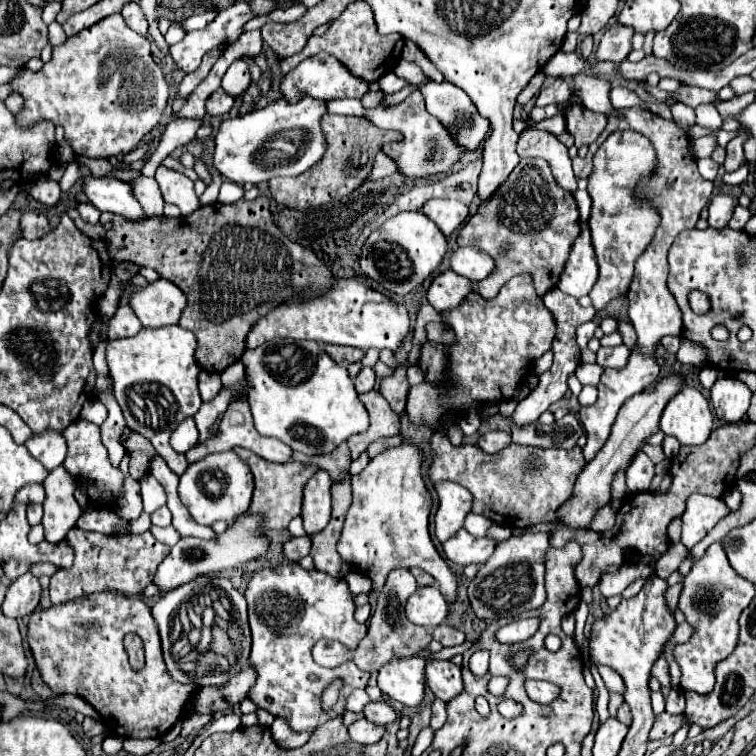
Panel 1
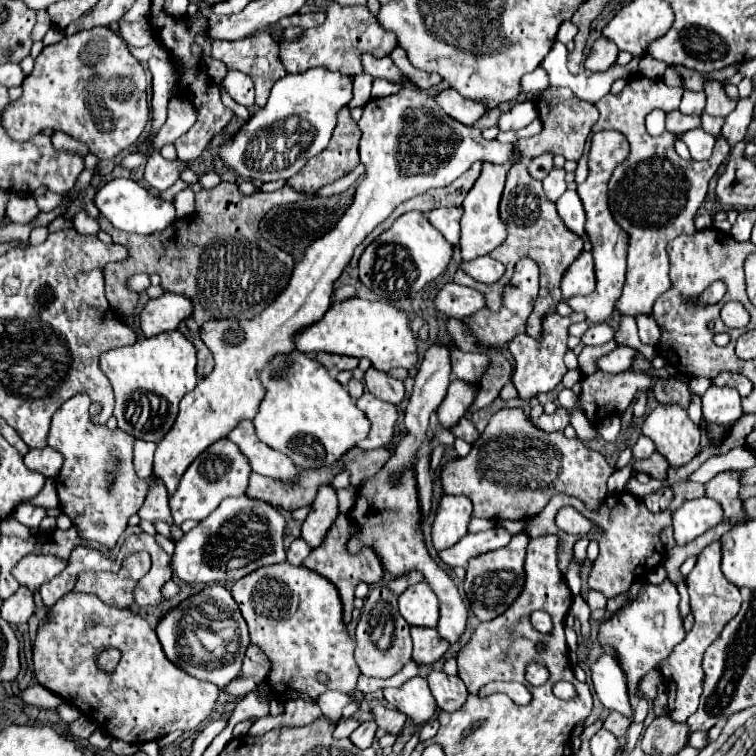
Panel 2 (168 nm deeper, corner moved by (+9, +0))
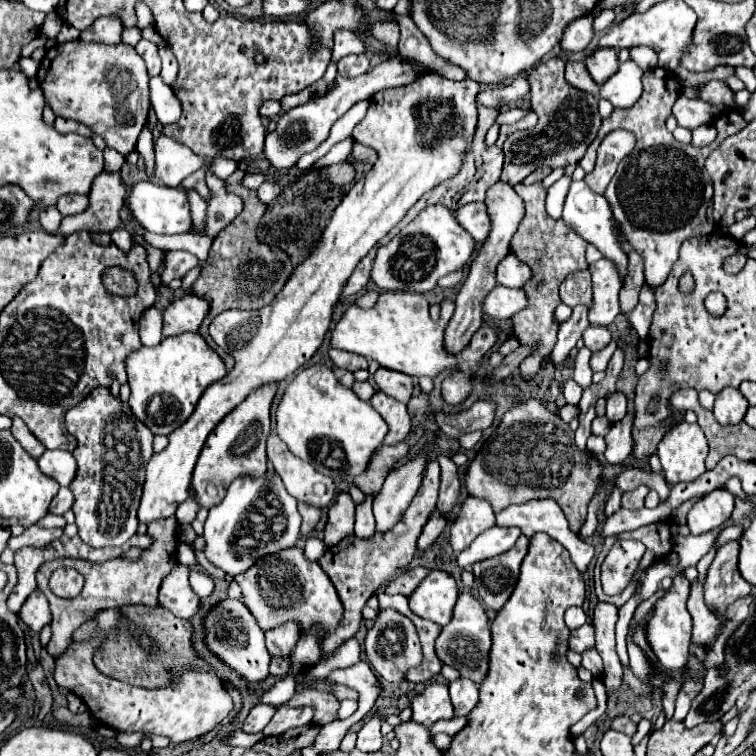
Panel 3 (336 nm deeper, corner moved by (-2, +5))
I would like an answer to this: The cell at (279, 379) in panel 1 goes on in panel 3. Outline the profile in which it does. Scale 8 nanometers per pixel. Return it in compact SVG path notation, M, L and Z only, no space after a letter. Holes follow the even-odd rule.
M312 364L302 368L284 390L276 410L276 432L294 456L336 480L344 474L364 472L372 452L382 446L388 426L368 402L340 384L332 368Z

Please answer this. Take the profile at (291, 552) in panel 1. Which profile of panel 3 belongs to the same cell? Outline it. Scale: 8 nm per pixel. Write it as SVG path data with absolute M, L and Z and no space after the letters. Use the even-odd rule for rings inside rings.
M306 538L306 542L302 544L302 550L304 550L304 556L312 562L316 562L324 552L326 552L326 544L318 538Z

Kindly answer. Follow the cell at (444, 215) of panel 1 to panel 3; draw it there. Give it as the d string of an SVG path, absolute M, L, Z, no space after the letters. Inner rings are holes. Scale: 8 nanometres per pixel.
M472 202L466 204L462 208L458 208L454 212L458 224L478 242L482 244L482 240L488 236L488 228L490 228L490 220L486 214L486 206L484 202Z

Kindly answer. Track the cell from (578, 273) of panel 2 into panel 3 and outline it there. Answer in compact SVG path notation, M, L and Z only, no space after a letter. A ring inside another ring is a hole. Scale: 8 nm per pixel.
M606 258L594 262L590 266L592 272L592 290L594 290L594 306L588 314L590 324L608 326L620 312L618 292L620 292L620 274L614 264Z

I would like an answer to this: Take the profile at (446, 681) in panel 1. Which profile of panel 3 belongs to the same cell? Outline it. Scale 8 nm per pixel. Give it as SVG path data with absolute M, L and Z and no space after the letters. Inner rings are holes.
M458 678L448 684L450 698L454 704L454 716L468 716L478 704L478 686L468 678Z

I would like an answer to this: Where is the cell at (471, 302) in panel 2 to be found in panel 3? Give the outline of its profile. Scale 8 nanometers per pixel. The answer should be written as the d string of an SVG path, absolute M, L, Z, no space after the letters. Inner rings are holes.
M496 286L494 290L488 292L488 296L484 298L482 304L482 312L490 318L496 320L506 320L512 314L516 314L518 310L522 310L526 306L526 294L524 290L514 290L514 288L504 288L504 286Z

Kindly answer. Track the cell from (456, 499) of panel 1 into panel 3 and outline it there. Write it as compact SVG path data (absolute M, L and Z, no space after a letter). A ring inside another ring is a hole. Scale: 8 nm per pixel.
M468 496L460 508L460 514L452 522L450 544L454 552L458 554L468 548L470 542L490 526L494 526L494 510L488 500Z

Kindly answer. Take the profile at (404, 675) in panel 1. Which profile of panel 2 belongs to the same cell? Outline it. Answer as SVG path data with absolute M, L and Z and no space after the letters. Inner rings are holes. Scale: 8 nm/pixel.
M413 677L399 689L383 689L383 697L403 715L407 715L415 727L427 723L435 715L435 699L427 685L427 679Z

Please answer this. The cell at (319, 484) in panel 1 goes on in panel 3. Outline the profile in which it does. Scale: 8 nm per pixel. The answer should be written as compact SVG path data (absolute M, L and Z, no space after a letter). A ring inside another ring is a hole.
M340 492L330 510L328 510L328 520L324 528L324 542L326 544L338 544L344 536L352 534L354 530L354 500L350 498L348 492Z

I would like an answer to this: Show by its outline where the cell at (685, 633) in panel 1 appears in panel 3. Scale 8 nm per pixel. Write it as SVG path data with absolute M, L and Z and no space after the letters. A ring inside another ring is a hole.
M712 548L706 556L700 558L700 562L696 564L698 568L698 578L692 582L692 590L690 590L690 598L688 598L688 612L692 616L692 622L694 622L694 632L692 632L692 640L698 644L708 644L714 636L716 636L716 628L724 621L729 621L730 618L734 618L736 611L739 608L739 600L731 604L724 618L718 618L712 616L712 612L706 608L704 604L704 578L706 578L706 570L710 566L710 562L714 560L714 554L716 550Z

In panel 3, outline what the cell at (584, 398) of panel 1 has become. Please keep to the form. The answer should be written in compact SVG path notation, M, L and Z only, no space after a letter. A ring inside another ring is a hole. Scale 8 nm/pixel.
M583 347L578 351L575 357L575 366L573 378L583 388L587 388L591 385L592 370L590 368L590 358L592 352Z

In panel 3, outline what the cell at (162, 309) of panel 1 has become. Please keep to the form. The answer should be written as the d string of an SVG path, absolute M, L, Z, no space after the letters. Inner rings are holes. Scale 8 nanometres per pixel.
M186 294L176 298L164 310L164 336L178 336L182 332L198 332L204 316L208 314L210 306L204 298L194 294Z

